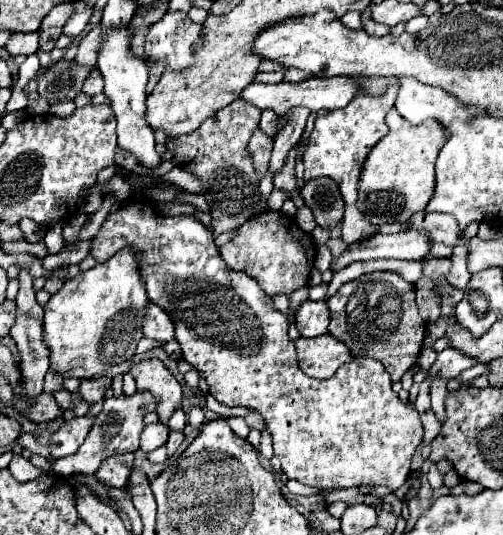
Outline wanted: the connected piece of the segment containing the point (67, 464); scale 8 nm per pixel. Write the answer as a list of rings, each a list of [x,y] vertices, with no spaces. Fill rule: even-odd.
[[[135,392],[133,396],[113,396],[107,398],[103,402],[103,410],[101,414],[95,418],[91,432],[87,434],[85,442],[81,444],[81,448],[73,454],[73,456],[65,456],[53,462],[53,474],[69,478],[71,474],[79,472],[79,474],[87,474],[93,476],[95,470],[99,468],[99,464],[103,460],[107,460],[109,456],[115,454],[125,454],[125,452],[135,452],[139,448],[139,436],[145,428],[143,416],[149,412],[155,412],[157,408],[157,398],[151,392]]]

